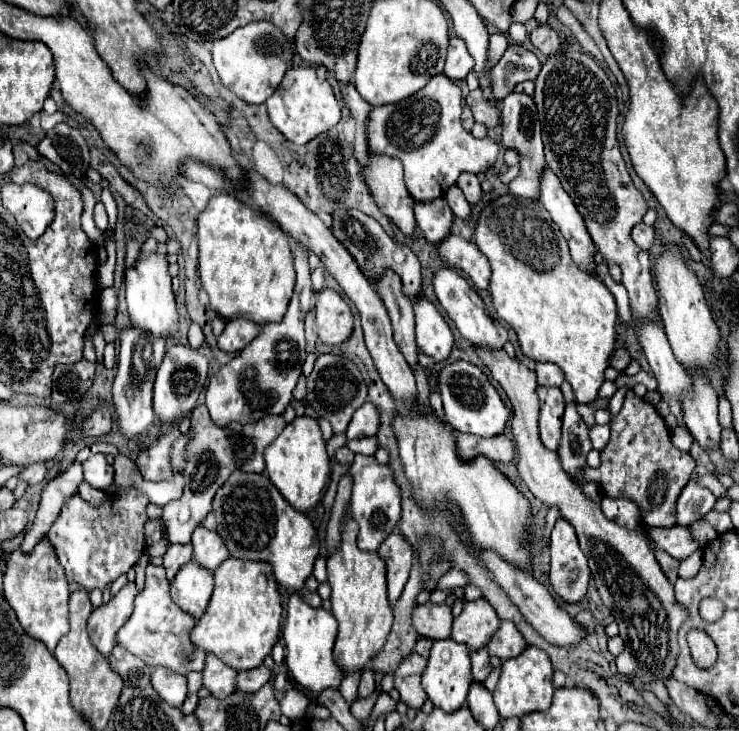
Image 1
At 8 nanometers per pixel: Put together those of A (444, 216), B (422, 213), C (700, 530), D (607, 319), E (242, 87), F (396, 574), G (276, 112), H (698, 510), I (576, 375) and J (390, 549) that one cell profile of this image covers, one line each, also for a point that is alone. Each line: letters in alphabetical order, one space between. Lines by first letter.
A B
C
D I
E
F J
G
H

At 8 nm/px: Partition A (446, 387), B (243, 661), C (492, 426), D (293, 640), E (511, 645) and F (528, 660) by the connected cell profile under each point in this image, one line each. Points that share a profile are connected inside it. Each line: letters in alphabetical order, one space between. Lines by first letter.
A C
B
D
E
F

